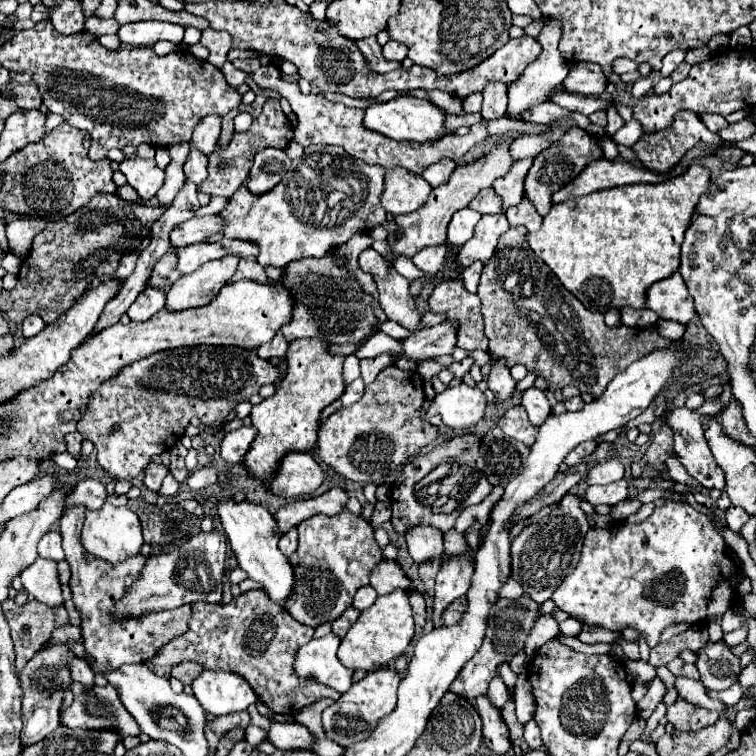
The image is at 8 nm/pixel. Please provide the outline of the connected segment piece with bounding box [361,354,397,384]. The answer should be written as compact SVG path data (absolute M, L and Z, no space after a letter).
M379 354L379 356L375 356L375 358L367 358L367 360L361 360L361 378L363 378L363 382L365 384L371 384L375 378L377 378L377 374L383 370L383 368L387 368L387 364L395 364L395 356L391 356L391 354Z

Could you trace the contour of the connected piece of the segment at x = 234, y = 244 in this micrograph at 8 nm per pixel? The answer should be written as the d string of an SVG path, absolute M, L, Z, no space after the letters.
M223 238L221 242L201 242L201 244L189 244L189 246L181 246L181 248L173 248L173 250L175 250L175 256L177 256L179 272L191 274L201 264L215 260L215 258L229 256L229 254L235 254L235 256L241 256L241 258L257 256L259 246L255 242L247 242L247 240Z

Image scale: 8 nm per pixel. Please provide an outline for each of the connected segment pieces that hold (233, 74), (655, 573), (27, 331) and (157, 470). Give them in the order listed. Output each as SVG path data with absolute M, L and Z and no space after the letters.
M225 62L225 64L221 66L221 72L223 72L223 76L225 76L227 84L229 84L229 86L233 86L233 88L241 86L241 84L251 76L251 74L247 74L247 72L243 72L243 70L237 70L231 62Z
M665 498L661 506L654 508L653 513L645 522L641 524L625 524L625 526L611 526L609 530L589 530L587 532L587 544L583 544L583 556L579 560L575 570L563 580L563 584L553 592L553 600L557 604L557 608L565 610L569 616L581 620L583 624L595 624L595 626L601 626L601 628L609 628L609 630L623 630L625 626L631 626L635 628L637 632L643 632L647 636L647 644L653 648L659 644L659 636L661 632L671 626L671 624L707 624L711 622L713 618L723 618L723 614L737 606L737 598L739 598L739 592L737 592L737 584L741 580L741 566L735 566L735 560L733 560L733 554L721 534L721 530L717 532L717 528L709 522L709 518L705 514L701 514L697 508L693 508L689 502L677 502L677 500L671 500L671 498Z
M27 316L27 318L23 320L21 328L23 328L23 336L25 336L25 338L31 338L31 336L39 334L39 332L45 328L45 322L41 320L41 316Z
M149 464L149 468L145 470L145 486L153 492L159 492L163 478L169 474L169 466L165 464Z

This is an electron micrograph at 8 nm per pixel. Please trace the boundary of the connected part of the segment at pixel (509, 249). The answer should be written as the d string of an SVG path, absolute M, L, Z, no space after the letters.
M509 228L507 234L499 238L499 244L487 262L481 282L479 282L479 298L481 298L481 312L485 318L485 332L489 338L489 354L491 358L503 356L507 366L523 364L529 372L543 376L549 384L549 390L563 390L565 386L577 386L579 390L605 390L607 384L627 368L631 362L639 360L651 348L663 348L669 340L661 338L655 332L655 326L649 328L609 328L601 314L589 312L549 270L549 266L535 256L531 246L525 240L527 228Z

